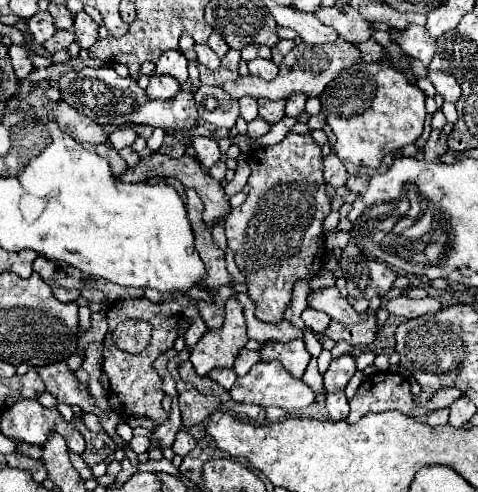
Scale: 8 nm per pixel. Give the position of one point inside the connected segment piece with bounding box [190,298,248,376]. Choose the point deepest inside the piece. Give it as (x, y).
(216, 349)

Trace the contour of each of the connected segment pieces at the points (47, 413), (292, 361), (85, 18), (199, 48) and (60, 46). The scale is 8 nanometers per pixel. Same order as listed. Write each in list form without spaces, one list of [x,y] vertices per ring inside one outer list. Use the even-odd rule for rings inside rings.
[[[20,400],[2,414],[2,434],[40,446],[62,420],[56,408],[44,408],[38,400]]]
[[[292,340],[288,344],[282,342],[268,342],[262,350],[262,360],[270,362],[270,360],[278,360],[284,364],[284,368],[294,376],[294,378],[302,378],[302,374],[306,372],[306,366],[310,362],[310,354],[304,346],[302,340]]]
[[[78,12],[74,16],[74,34],[80,48],[90,48],[98,38],[98,26],[86,12]]]
[[[196,44],[196,54],[198,54],[198,62],[216,70],[220,68],[220,58],[212,52],[212,48],[208,48],[206,44]]]
[[[56,30],[56,34],[48,42],[44,42],[44,48],[54,54],[58,50],[66,50],[72,42],[74,42],[74,34],[72,32],[68,32],[68,30]]]

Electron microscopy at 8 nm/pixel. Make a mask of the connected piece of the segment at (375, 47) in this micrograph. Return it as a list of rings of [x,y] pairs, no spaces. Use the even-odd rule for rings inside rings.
[[[376,40],[362,42],[362,44],[356,46],[356,48],[362,52],[362,60],[366,60],[366,62],[380,62],[380,60],[386,60],[386,58],[384,58],[384,48],[382,48]]]

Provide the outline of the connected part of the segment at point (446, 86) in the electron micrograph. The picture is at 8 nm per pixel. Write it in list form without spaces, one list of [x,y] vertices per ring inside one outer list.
[[[432,72],[432,74],[428,74],[428,78],[432,80],[432,84],[434,84],[434,88],[438,90],[438,94],[444,96],[444,100],[448,100],[448,102],[458,102],[462,90],[460,90],[460,84],[456,82],[454,76],[444,74],[444,72]]]

